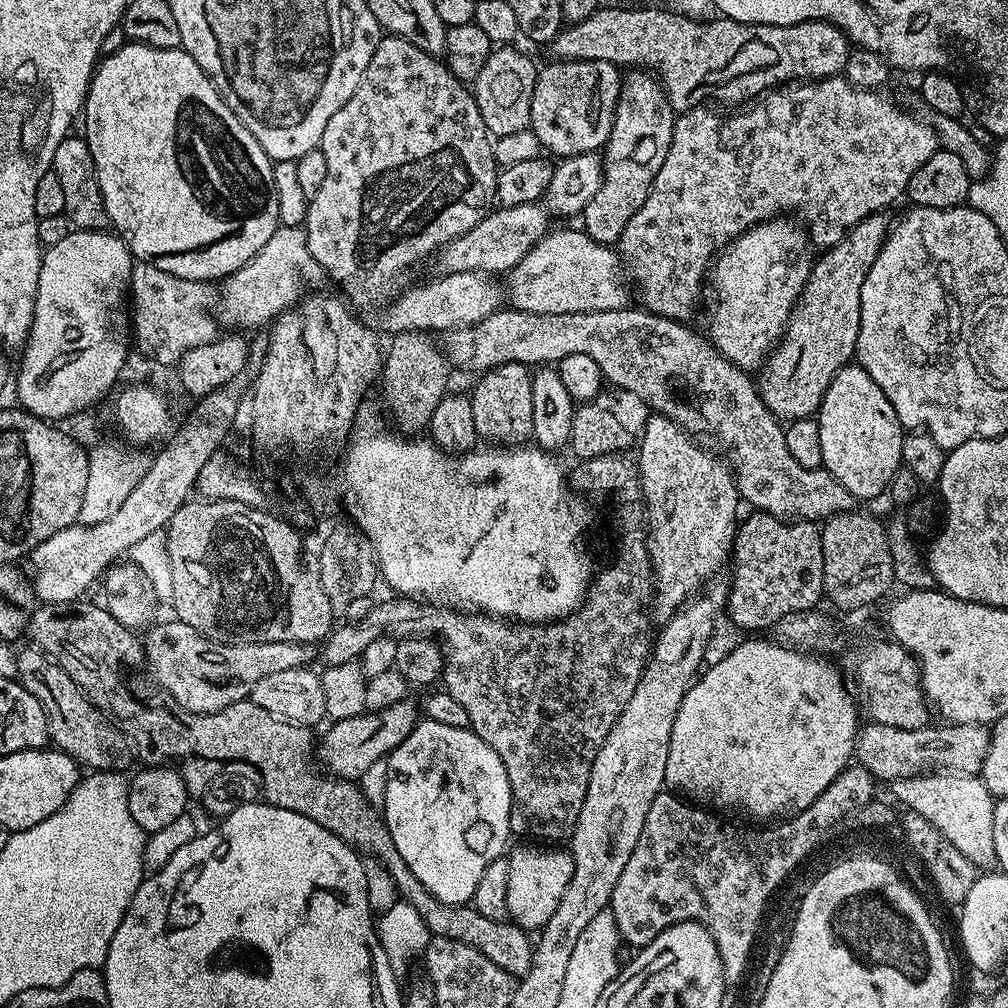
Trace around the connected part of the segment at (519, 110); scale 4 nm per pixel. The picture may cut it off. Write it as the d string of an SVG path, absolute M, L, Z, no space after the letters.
M496 46L482 65L474 81L476 105L482 114L482 122L493 137L514 134L530 127L530 102L534 98L534 82L538 64L535 64L516 46Z

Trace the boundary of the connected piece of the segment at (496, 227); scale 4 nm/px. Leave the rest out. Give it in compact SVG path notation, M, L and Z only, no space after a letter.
M539 203L497 207L496 212L481 215L479 222L466 234L454 238L446 247L440 249L440 272L482 272L496 274L511 272L513 266L522 262L522 258L549 231L550 216Z

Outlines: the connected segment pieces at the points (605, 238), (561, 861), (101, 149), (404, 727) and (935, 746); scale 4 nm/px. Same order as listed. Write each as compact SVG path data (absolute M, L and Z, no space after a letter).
M632 70L620 81L620 96L612 114L612 129L602 149L604 180L598 186L598 194L590 198L583 210L583 231L599 244L615 245L620 239L626 222L642 210L642 202L652 189L662 162L666 162L666 150L674 134L677 113L673 112L668 95L655 75L644 70Z
M524 842L521 848L513 847L507 857L510 866L510 882L506 885L507 919L525 930L539 930L550 922L550 914L558 910L558 902L574 874L571 851L560 846L541 846L536 842Z
M125 42L116 52L108 52L92 73L82 109L82 124L83 120L82 135L88 143L90 158L94 158L94 170L98 186L102 190L102 198L106 202L109 225L137 261L158 266L158 270L166 270L166 274L174 274L178 278L220 282L225 276L246 266L246 262L250 262L250 258L254 258L254 254L258 254L258 250L262 250L262 246L266 246L277 228L281 227L278 218L278 194L272 185L274 161L266 154L266 150L262 150L262 146L258 146L258 138L254 138L254 134L250 134L250 130L242 126L234 110L226 106L226 102L213 86L212 79L201 70L198 62L194 62L194 58L190 58L190 54L185 52L183 47L151 48L145 44Z
M406 698L402 702L394 702L392 708L381 712L366 710L360 716L329 723L324 741L321 744L319 741L318 744L319 763L331 775L339 776L341 780L359 781L360 776L366 774L367 768L373 762L385 759L389 752L395 750L416 729L417 723L418 704L417 701L415 704L412 698Z
M871 722L861 727L856 737L855 759L877 781L895 782L907 776L927 774L933 770L979 773L988 749L989 729L982 724L949 724L918 730L898 730Z

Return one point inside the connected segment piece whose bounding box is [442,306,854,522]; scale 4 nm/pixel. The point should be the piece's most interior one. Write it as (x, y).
(661, 361)

